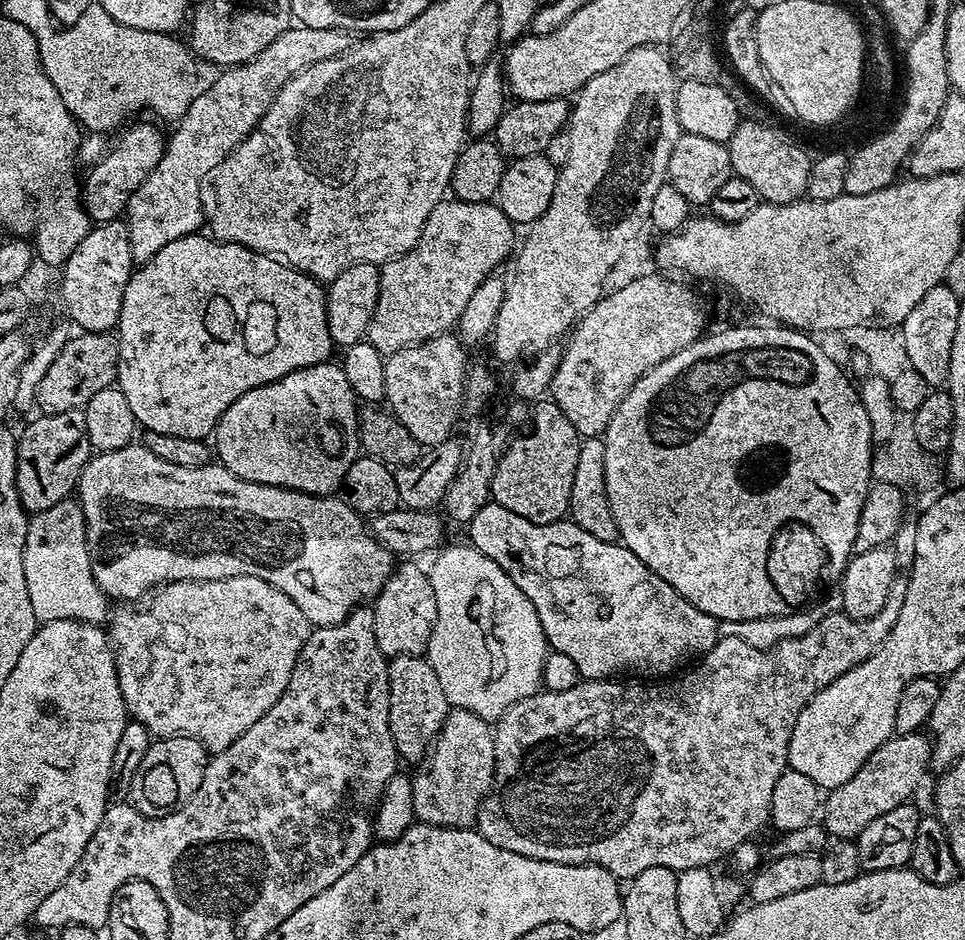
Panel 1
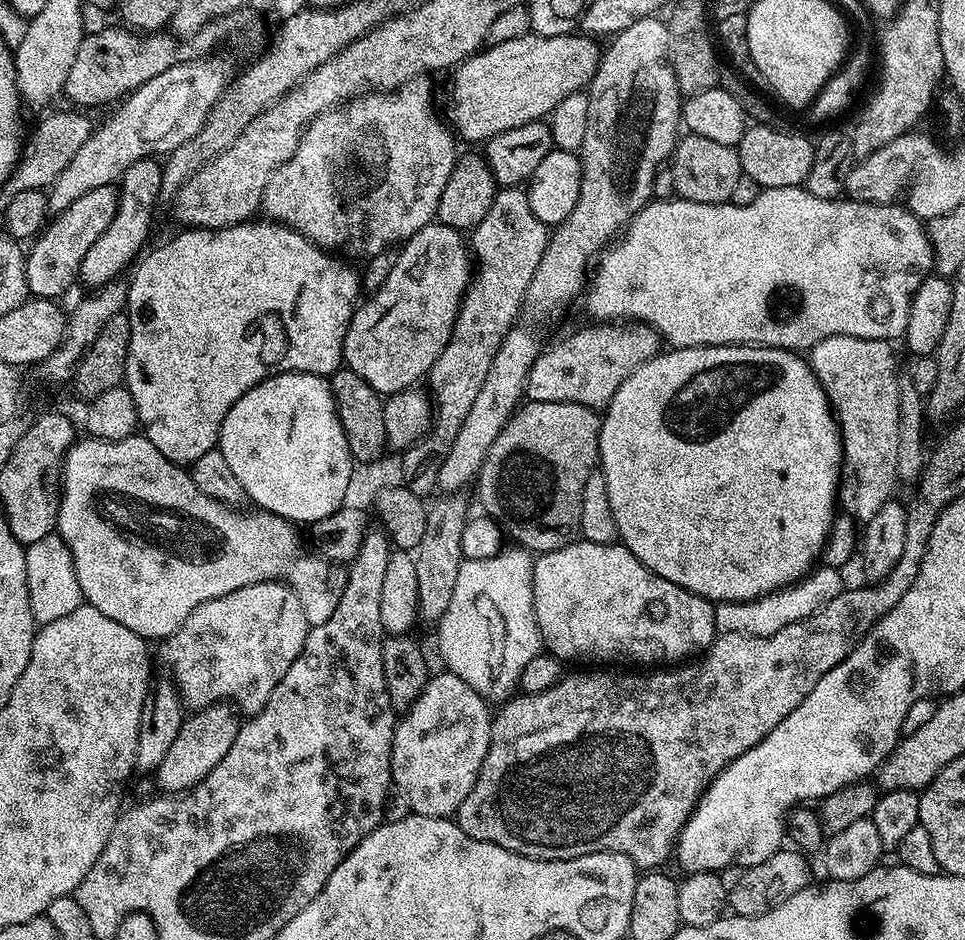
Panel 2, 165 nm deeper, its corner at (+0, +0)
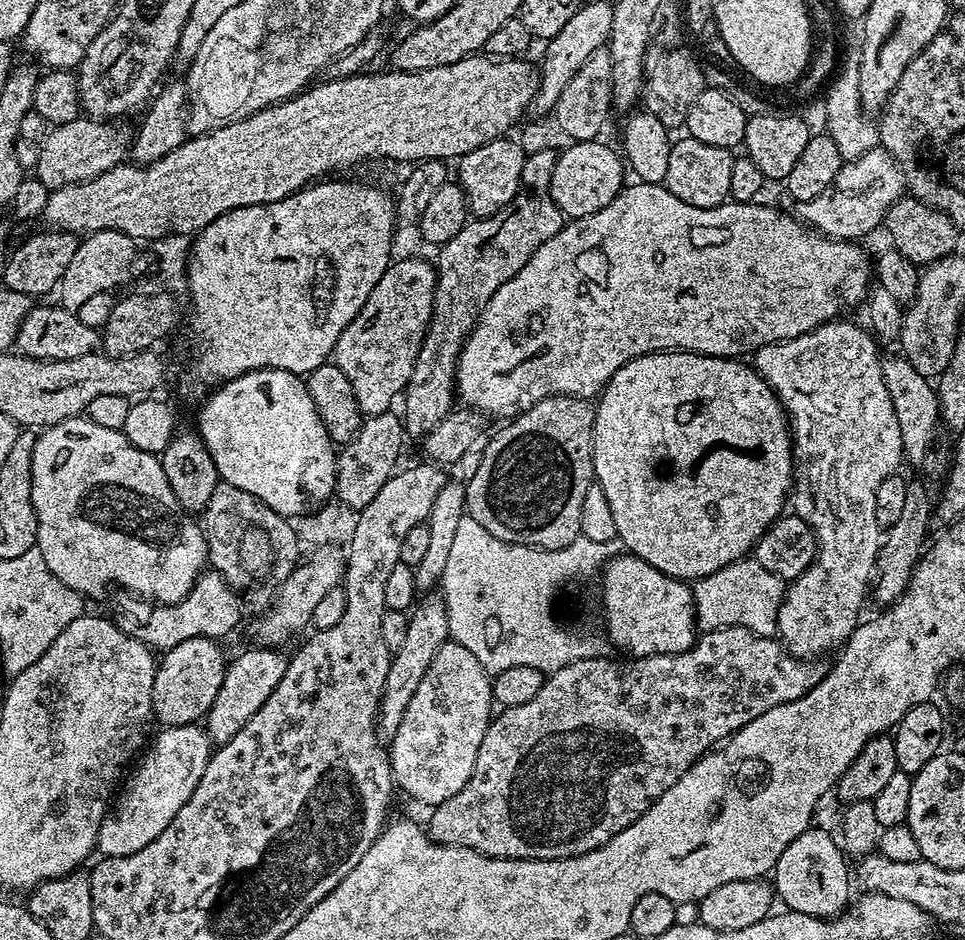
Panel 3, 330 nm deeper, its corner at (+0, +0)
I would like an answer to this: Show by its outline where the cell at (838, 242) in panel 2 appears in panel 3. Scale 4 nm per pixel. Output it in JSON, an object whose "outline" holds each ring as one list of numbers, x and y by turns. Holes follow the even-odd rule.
{"outline":[[629,183,621,188,620,193,602,210,589,216,581,216,565,223,563,228,554,234,514,274,510,282,506,282,490,298,486,310,476,323,476,329,468,336,460,360,456,363,456,391,459,399,467,407,483,412,485,417,504,416,511,418,521,412,530,410,547,396,582,396,599,397,608,380,620,367,629,364,634,358,643,356,645,352,663,352,679,350,681,352,697,352,703,356,727,356,744,358,754,354,762,346,776,344,779,340,798,338,804,332,814,330,820,324,827,324,844,314,847,308,856,308,868,299,870,285,874,280,873,265,864,257,859,243,850,240,833,240,824,236,811,226,805,226,795,215,787,216,776,208,759,208,759,203,749,202,737,204,729,202,713,208,690,206,690,202,682,202,682,198,674,198,670,190,661,184]]}

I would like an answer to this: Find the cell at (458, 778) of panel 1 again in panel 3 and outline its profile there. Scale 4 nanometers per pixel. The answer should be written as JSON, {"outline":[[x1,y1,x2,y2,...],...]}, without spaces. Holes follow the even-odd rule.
{"outline":[[455,642,440,648,438,654,434,654,434,662,430,662,430,670,422,674,422,682,418,682,418,690,414,690,414,698,410,698,410,706,406,706,402,722,390,738,390,763,395,787,427,806,454,798,454,794,458,794,458,790,470,782,470,774,474,774,478,746,482,746,482,738,493,715,492,682,478,658,474,658,466,646]]}

